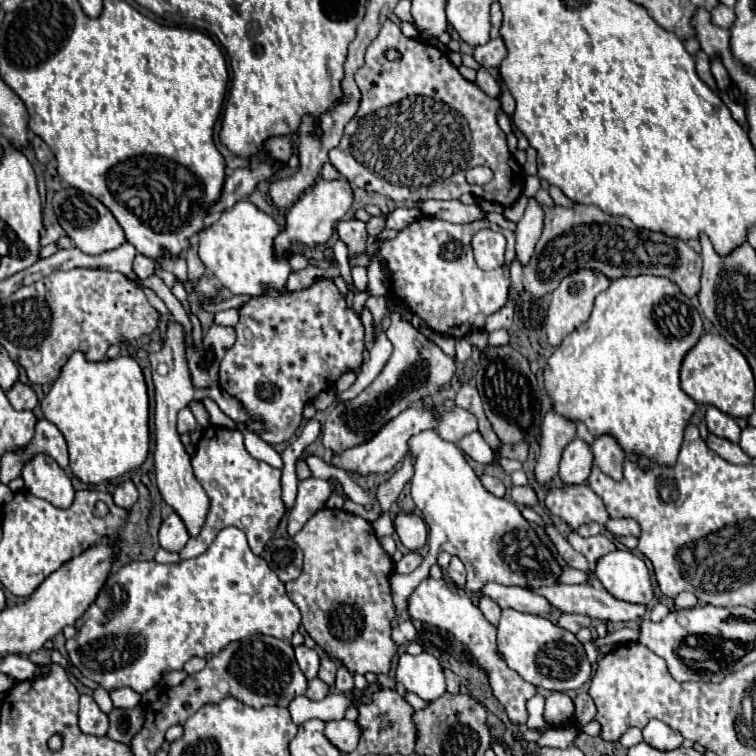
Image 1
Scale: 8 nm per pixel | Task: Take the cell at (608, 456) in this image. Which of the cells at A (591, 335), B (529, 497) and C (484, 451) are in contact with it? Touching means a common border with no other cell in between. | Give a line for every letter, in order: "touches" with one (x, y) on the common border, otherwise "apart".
A: touches (615, 440)
B: apart
C: apart

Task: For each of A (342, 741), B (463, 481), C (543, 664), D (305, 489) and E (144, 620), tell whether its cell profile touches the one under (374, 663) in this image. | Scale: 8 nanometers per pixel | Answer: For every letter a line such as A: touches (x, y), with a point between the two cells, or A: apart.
A: apart
B: touches (391, 595)
C: apart
D: touches (307, 521)
E: touches (293, 604)

